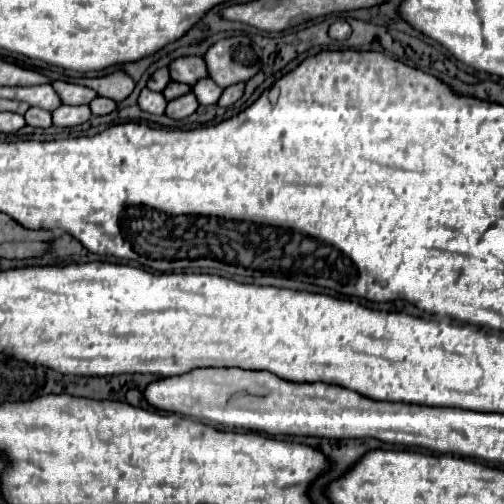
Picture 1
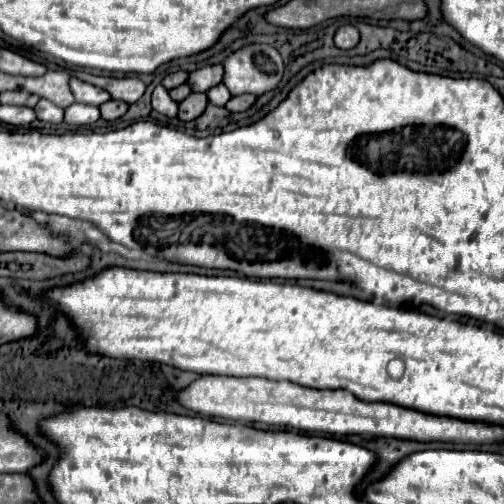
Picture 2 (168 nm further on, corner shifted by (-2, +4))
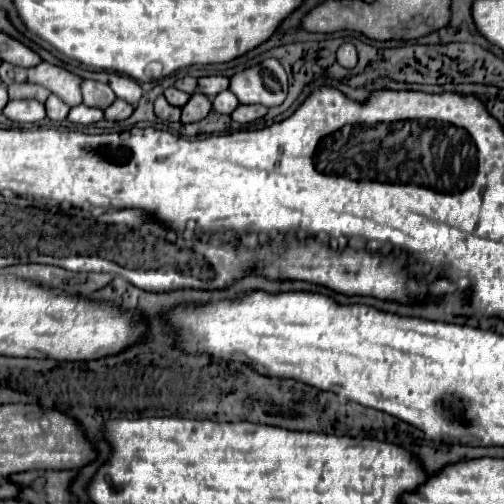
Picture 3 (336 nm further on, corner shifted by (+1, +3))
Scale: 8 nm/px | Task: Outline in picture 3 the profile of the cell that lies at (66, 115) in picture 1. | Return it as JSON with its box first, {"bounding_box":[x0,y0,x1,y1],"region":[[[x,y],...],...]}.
{"bounding_box":[68,105,104,125],"region":[[[76,105],[70,109],[68,113],[68,121],[70,123],[80,123],[80,125],[90,125],[90,123],[96,123],[104,117],[104,113],[100,109],[94,109],[94,107],[86,107],[86,105]]]}

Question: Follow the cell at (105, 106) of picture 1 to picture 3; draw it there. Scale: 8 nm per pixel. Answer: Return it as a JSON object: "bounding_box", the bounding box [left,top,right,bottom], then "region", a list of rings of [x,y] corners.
{"bounding_box":[104,99,134,121],"region":[[[116,99],[116,101],[104,111],[104,117],[106,117],[108,121],[122,121],[122,119],[128,119],[128,117],[132,115],[132,111],[134,111],[134,107],[132,107],[130,103],[126,103],[126,101],[122,101],[122,99]]]}

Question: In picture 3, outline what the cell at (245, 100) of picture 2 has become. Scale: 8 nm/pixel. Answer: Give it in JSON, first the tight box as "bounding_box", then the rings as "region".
{"bounding_box":[232,105,268,123],"region":[[[238,105],[232,111],[232,119],[238,123],[248,123],[248,121],[254,121],[258,117],[264,117],[266,111],[268,109],[264,105]]]}

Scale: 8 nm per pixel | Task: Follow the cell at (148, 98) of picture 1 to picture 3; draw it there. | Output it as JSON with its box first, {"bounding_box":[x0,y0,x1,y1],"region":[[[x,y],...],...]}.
{"bounding_box":[154,95,180,121],"region":[[[160,95],[154,101],[154,113],[156,113],[156,117],[160,117],[164,121],[180,121],[180,107],[170,105],[164,95]]]}

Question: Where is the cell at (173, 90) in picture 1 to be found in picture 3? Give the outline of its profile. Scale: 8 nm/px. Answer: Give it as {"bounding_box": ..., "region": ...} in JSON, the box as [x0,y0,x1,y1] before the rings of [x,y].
{"bounding_box":[164,87,190,107],"region":[[[168,87],[168,89],[164,91],[164,97],[166,97],[172,105],[176,105],[176,107],[182,107],[182,105],[190,99],[188,93],[184,93],[184,91],[176,91],[174,87]]]}

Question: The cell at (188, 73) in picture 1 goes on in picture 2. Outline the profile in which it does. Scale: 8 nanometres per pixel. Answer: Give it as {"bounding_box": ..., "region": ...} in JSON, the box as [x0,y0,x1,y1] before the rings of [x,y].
{"bounding_box":[187,64,223,92],"region":[[[219,64],[195,70],[189,74],[189,80],[187,80],[187,84],[191,86],[193,92],[207,92],[221,82],[223,82],[223,66],[219,66]]]}

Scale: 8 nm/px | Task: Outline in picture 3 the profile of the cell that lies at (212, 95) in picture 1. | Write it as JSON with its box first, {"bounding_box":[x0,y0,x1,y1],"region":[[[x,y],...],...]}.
{"bounding_box":[212,89,238,115],"region":[[[228,89],[222,91],[222,93],[218,93],[218,95],[212,99],[212,107],[214,107],[214,111],[218,111],[218,113],[230,115],[232,109],[236,109],[236,105],[238,105],[238,99],[236,99]]]}

